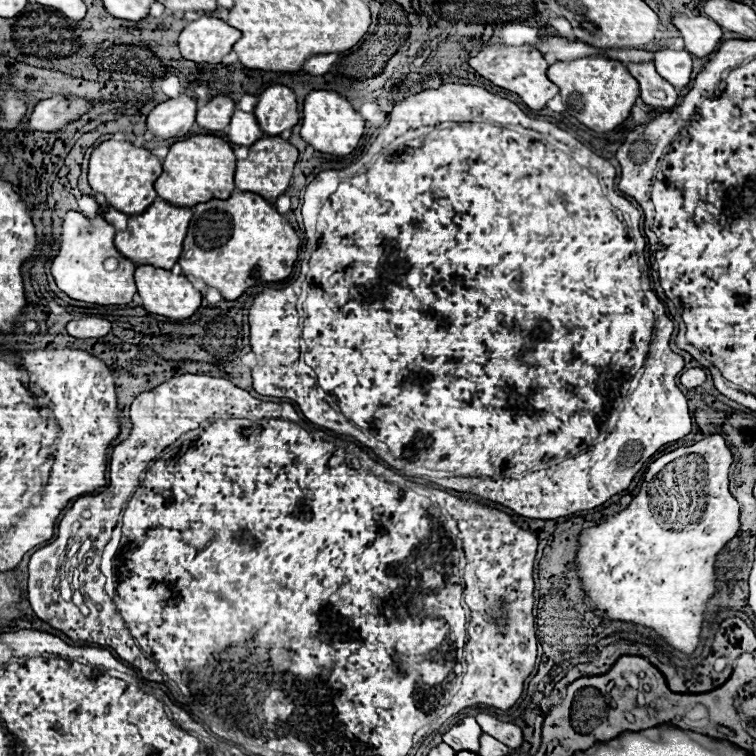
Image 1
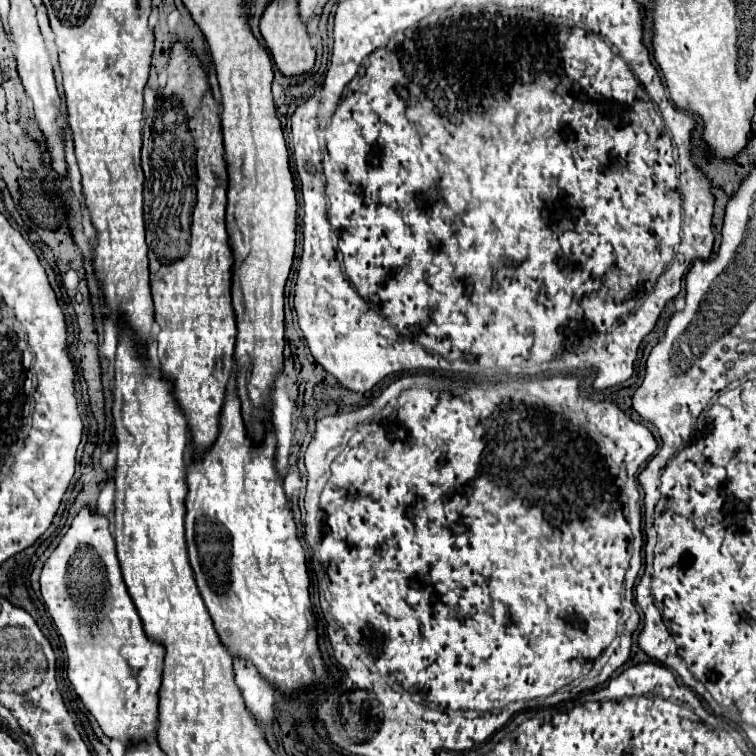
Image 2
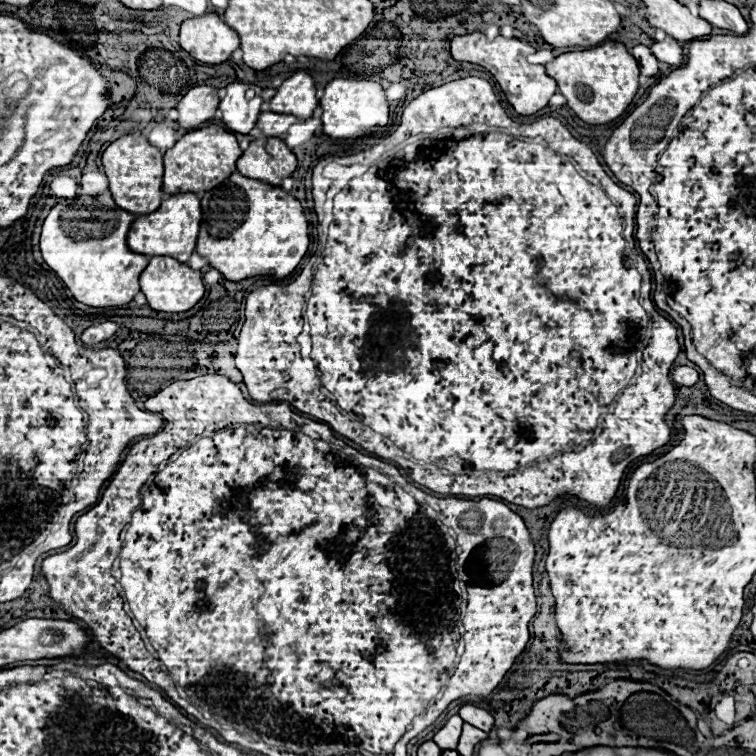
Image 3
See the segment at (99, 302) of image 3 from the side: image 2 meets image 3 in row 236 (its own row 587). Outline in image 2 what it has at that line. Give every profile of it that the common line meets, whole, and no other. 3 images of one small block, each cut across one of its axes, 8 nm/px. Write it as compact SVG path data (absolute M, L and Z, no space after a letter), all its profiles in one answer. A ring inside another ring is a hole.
M84 506L70 530L64 534L56 550L46 560L40 574L40 590L50 618L54 620L68 658L68 678L90 710L90 714L98 720L100 728L110 738L120 738L126 746L132 742L140 742L152 738L156 732L158 718L158 690L162 684L162 666L164 666L164 646L158 640L146 636L138 610L126 590L120 564L116 558L116 542L108 528L108 518L92 512L90 506Z

